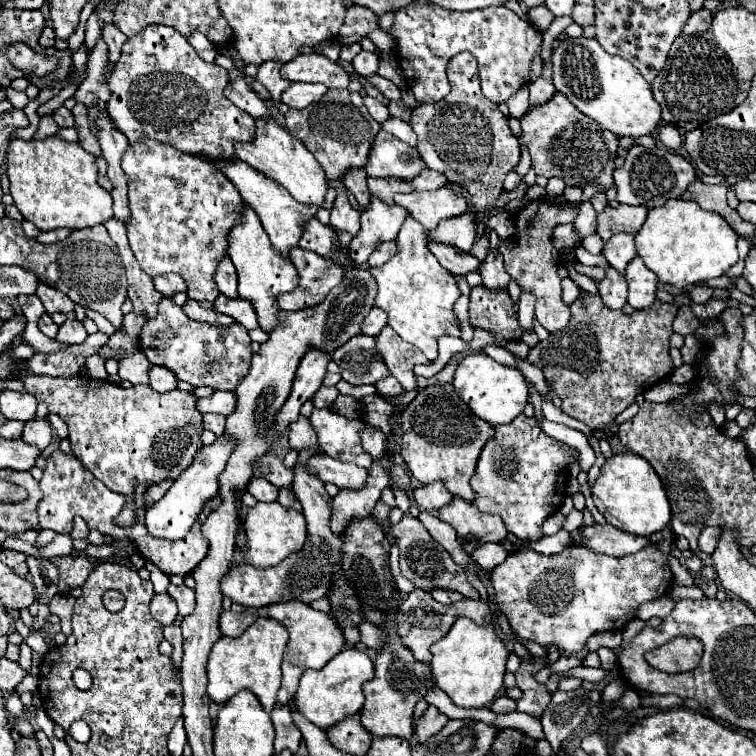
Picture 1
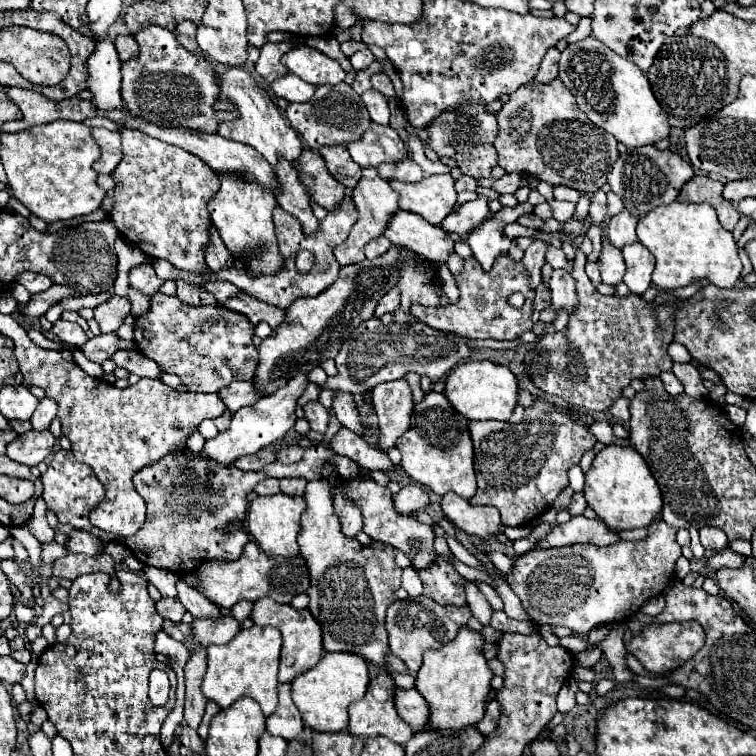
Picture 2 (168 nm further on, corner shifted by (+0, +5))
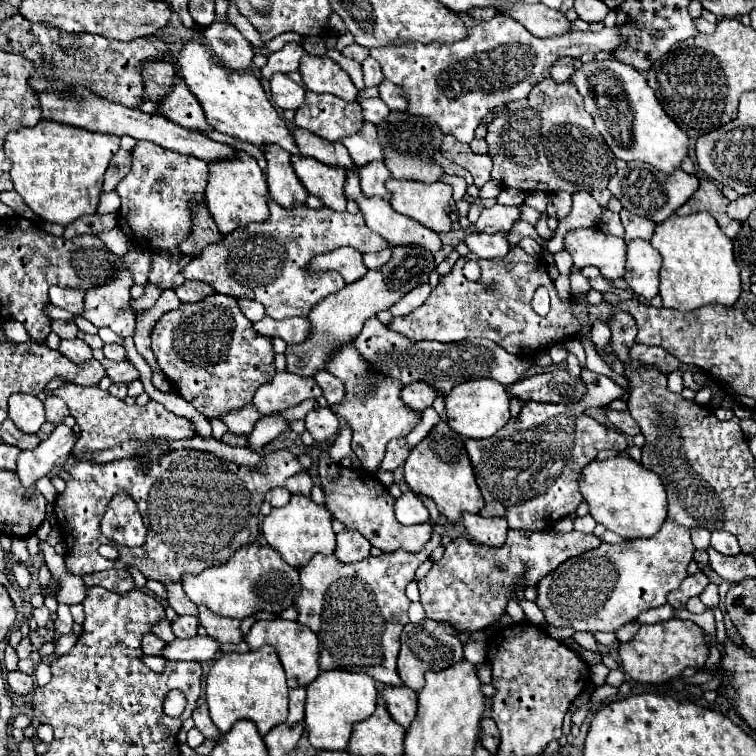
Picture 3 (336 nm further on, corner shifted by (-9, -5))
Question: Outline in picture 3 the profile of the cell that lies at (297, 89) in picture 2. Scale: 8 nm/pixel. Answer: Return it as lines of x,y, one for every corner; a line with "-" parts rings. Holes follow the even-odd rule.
272,74
270,78
270,94
274,100
274,106
282,110
298,110
304,102
304,88
296,82
292,82
286,74

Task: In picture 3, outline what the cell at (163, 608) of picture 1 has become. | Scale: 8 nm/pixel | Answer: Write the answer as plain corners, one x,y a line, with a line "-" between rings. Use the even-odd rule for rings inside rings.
178,616
178,620
172,624
172,632
176,638
194,638
198,634
196,616

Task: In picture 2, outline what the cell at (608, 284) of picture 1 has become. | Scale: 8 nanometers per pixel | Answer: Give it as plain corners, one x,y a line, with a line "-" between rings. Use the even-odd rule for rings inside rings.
609,240
603,242
603,250
601,250
601,256
599,256
599,266
601,266
601,280
603,280
603,284
617,286
619,282
623,282
625,262
623,262
621,250
613,248
609,244

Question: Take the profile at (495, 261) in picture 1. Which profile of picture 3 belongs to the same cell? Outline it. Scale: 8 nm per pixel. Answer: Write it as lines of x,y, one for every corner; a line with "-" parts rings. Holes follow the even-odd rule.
474,232
474,234
466,234
464,242
480,258
502,258
510,250
506,234
476,234

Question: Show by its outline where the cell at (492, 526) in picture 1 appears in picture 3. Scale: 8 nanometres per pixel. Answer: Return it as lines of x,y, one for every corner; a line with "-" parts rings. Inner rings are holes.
464,512
462,522
472,540
484,546
492,546
492,548
504,546
506,534
510,530
504,518
484,518
480,514
470,514
470,512

